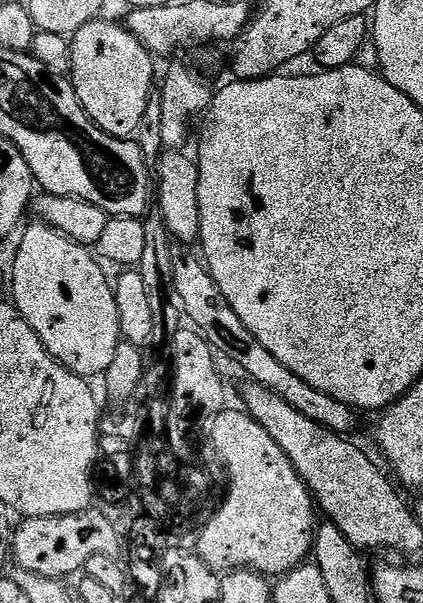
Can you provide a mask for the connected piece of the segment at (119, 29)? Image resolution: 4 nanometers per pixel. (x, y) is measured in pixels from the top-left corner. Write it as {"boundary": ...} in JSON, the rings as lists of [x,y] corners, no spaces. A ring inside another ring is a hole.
{"boundary":[[[97,20],[86,24],[70,38],[70,77],[90,117],[108,134],[132,136],[137,133],[154,89],[154,55],[127,25]]]}

